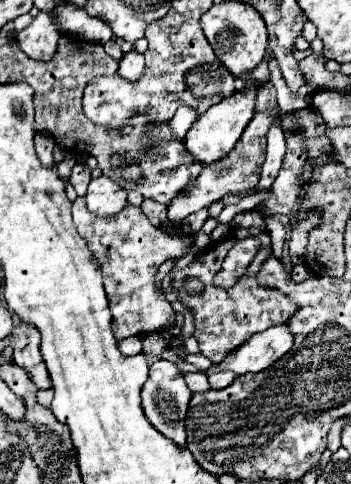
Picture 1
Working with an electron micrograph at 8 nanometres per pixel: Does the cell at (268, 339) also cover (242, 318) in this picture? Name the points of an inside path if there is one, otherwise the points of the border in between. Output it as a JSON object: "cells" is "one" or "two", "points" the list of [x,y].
{"cells":"two","points":[[213,365],[219,364],[232,349],[243,344],[253,334],[263,332],[263,330],[267,330],[271,326],[286,323]]}

